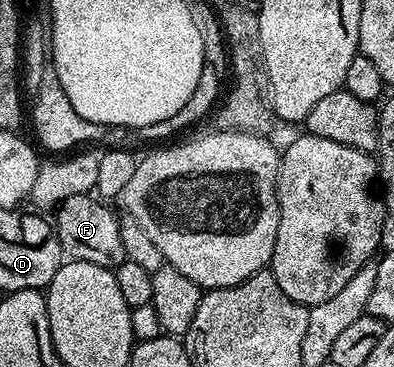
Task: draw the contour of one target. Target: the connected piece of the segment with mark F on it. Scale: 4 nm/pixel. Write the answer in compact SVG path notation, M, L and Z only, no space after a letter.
M89 193L72 195L56 207L55 228L61 252L66 258L116 270L126 260L123 238L120 235L121 222L104 204L108 205Z

